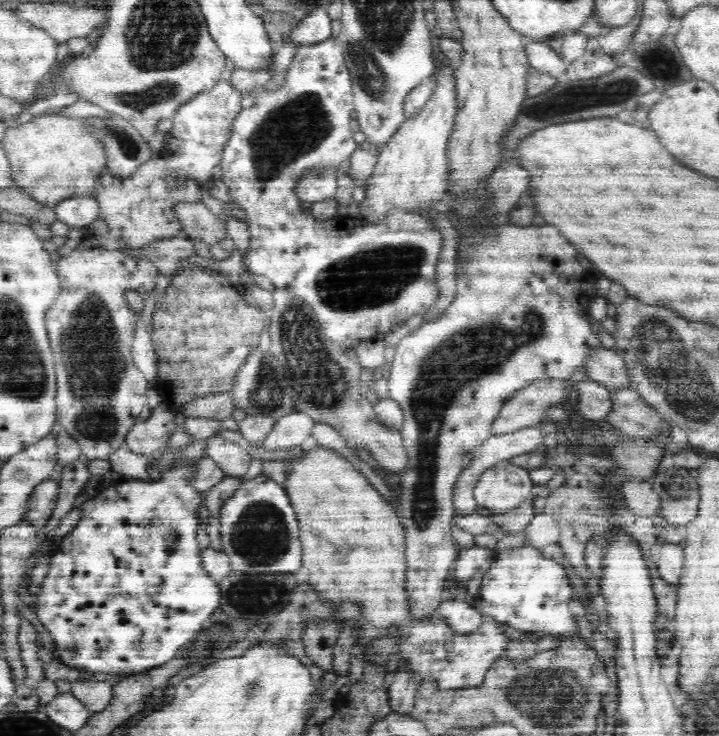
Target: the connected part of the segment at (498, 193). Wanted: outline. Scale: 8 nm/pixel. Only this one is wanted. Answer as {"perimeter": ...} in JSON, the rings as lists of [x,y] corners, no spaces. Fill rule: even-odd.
{"perimeter":[[[504,160],[489,178],[488,189],[492,189],[494,205],[501,212],[508,212],[517,203],[530,182],[528,172],[518,164],[519,160]]]}

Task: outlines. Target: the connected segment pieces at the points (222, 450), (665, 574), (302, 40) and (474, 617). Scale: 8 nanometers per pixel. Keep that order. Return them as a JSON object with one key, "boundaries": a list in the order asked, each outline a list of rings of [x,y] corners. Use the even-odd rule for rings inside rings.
{"boundaries":[[[[219,434],[206,439],[206,454],[223,470],[224,476],[238,478],[250,468],[252,457],[244,444],[232,443]]],[[[681,543],[664,544],[654,551],[654,564],[660,578],[676,586],[684,570],[684,547]]],[[[317,6],[294,28],[286,40],[290,41],[295,49],[304,49],[306,46],[325,42],[331,37],[332,20],[325,6]]],[[[462,596],[441,603],[440,611],[446,615],[446,622],[458,631],[478,631],[485,621],[481,611],[466,603]]]]}

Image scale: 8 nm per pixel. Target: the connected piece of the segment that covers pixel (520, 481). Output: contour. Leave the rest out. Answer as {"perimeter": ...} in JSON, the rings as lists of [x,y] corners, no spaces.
{"perimeter":[[[507,459],[495,463],[493,467],[487,468],[479,475],[473,494],[479,507],[491,509],[492,513],[506,513],[508,510],[513,510],[520,506],[526,499],[529,499],[534,485],[526,469],[513,465]]]}

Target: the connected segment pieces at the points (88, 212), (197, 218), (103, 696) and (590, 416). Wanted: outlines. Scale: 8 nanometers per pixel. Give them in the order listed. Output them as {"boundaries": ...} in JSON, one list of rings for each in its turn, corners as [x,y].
{"boundaries":[[[[74,195],[53,206],[56,218],[70,227],[90,225],[99,218],[100,205],[95,196]]],[[[176,202],[172,209],[182,225],[182,231],[192,239],[212,245],[228,237],[225,224],[204,202]]],[[[82,680],[72,683],[70,692],[86,705],[90,714],[100,712],[111,699],[114,685],[119,680]]],[[[582,381],[574,390],[573,400],[577,410],[588,420],[603,421],[613,410],[611,391],[600,382]]]]}

